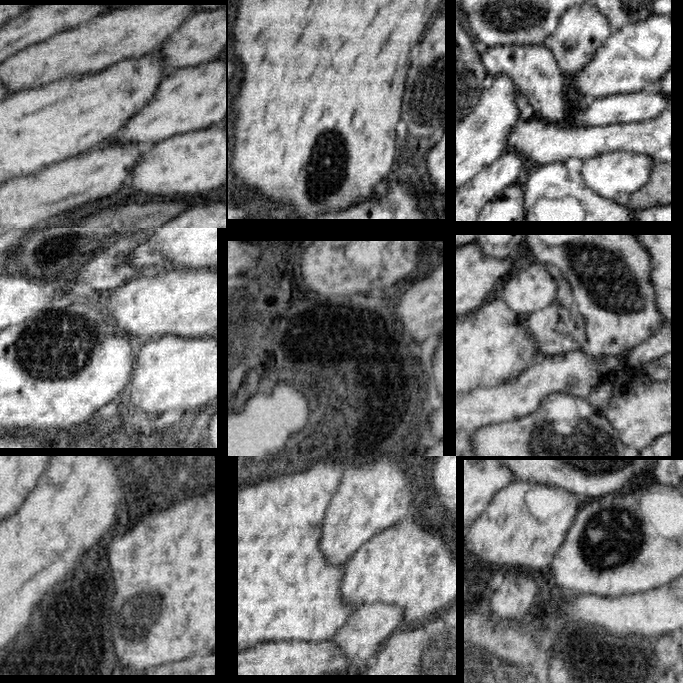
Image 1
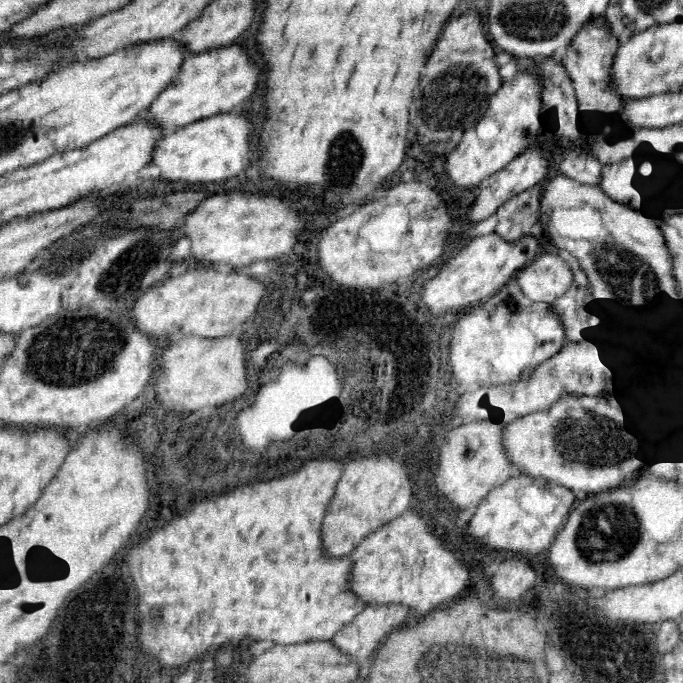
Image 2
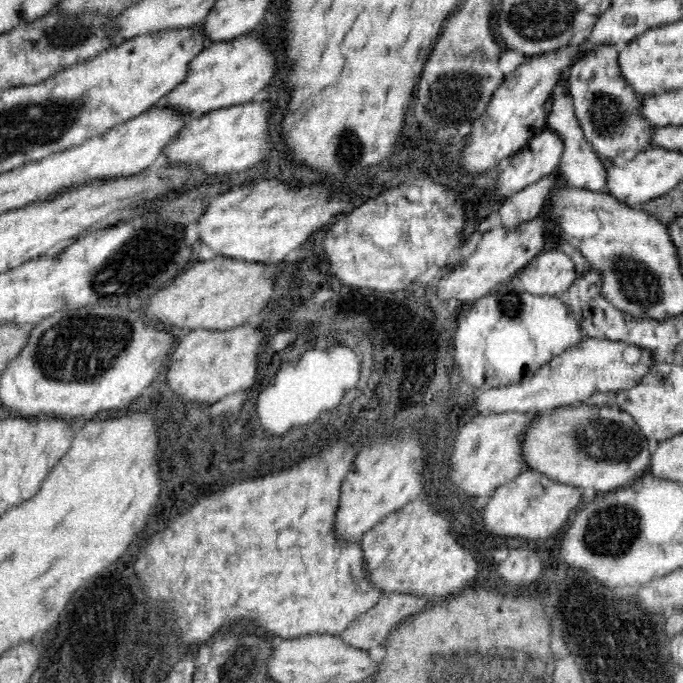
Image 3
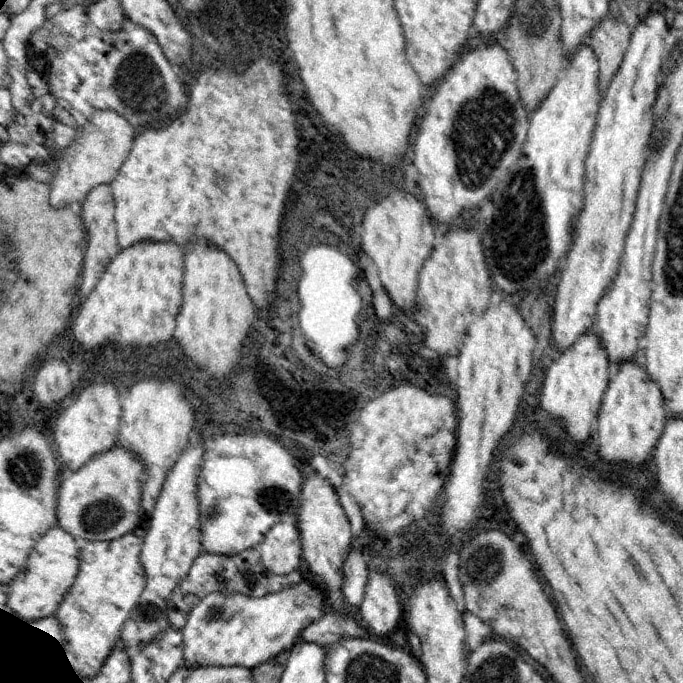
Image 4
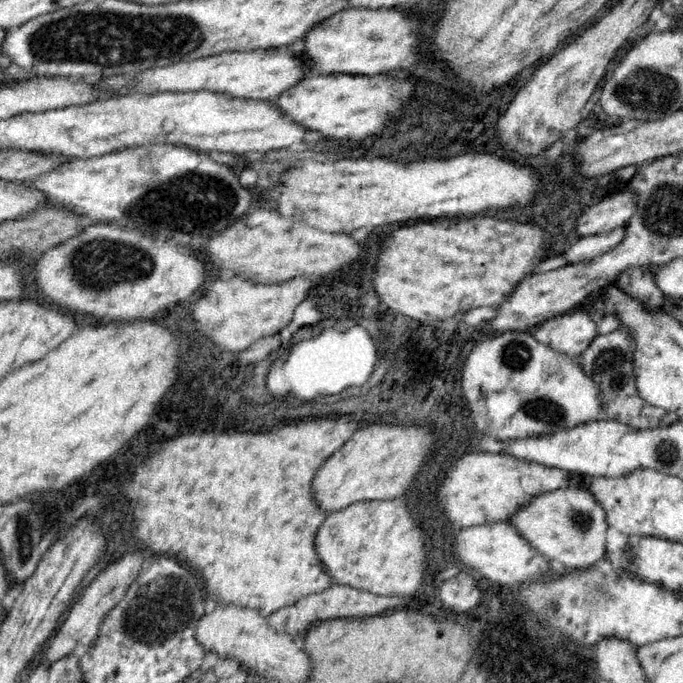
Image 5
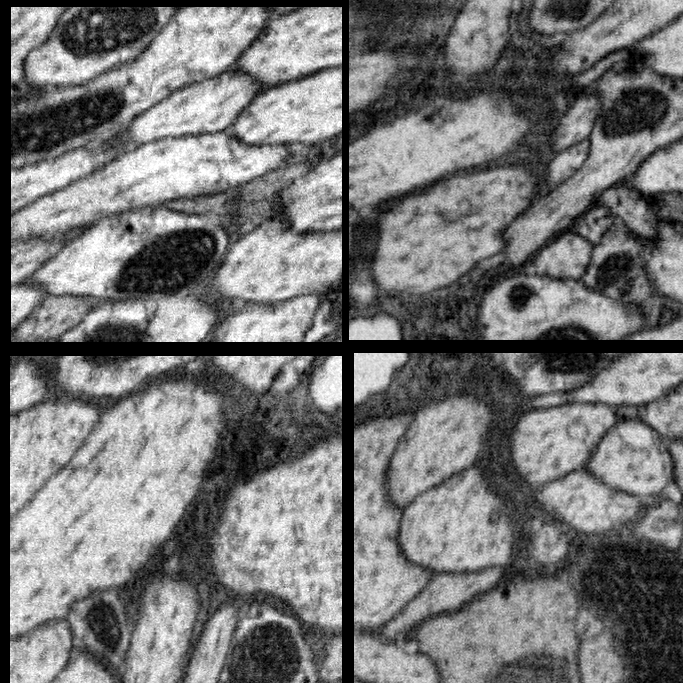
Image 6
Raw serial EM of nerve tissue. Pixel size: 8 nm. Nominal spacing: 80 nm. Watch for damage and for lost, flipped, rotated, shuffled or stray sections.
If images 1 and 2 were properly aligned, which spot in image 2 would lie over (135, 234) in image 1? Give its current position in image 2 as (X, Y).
(146, 241)

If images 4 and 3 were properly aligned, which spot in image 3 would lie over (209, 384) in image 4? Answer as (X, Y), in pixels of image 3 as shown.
(448, 422)

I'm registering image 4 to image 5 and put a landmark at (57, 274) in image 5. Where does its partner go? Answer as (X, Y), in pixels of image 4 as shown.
(487, 90)

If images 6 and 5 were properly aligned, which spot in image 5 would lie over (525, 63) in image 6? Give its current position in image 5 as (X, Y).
(594, 132)

